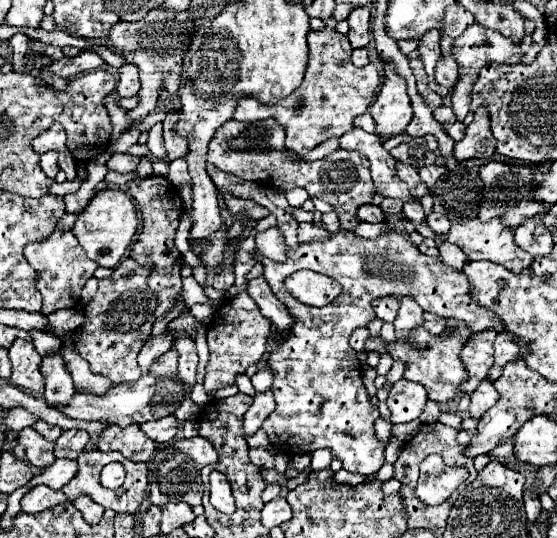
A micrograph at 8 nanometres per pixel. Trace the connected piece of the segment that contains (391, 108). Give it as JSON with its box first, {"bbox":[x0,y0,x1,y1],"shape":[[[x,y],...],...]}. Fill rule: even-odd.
{"bbox":[370,62,412,138],"shape":[[[384,62],[384,70],[386,80],[376,102],[370,106],[370,114],[376,122],[376,134],[390,138],[406,134],[406,128],[412,122],[412,106],[406,94],[406,82],[394,74],[394,68],[388,62]]]}

